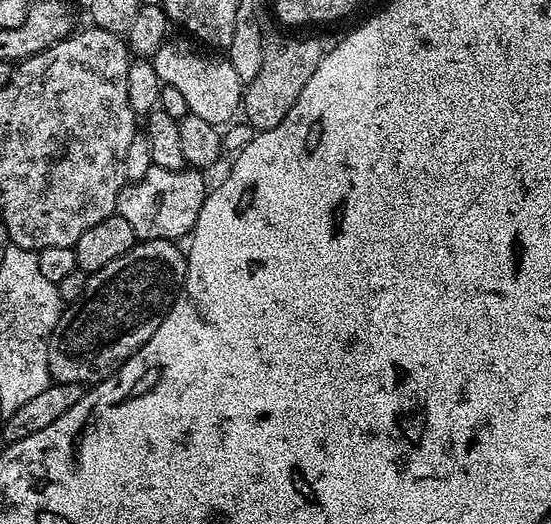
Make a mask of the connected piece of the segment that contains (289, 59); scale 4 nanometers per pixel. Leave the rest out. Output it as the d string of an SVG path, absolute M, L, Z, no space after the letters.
M281 38L278 42L270 41L263 52L259 73L243 90L240 109L243 114L245 110L244 121L257 132L275 128L275 124L283 124L283 116L287 116L295 100L299 100L299 92L303 92L315 68L319 68L319 60L325 51L326 47L321 46L317 38Z

